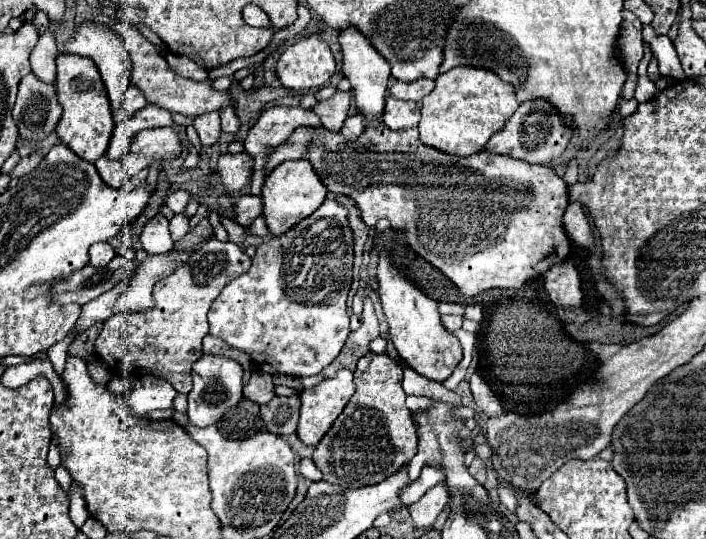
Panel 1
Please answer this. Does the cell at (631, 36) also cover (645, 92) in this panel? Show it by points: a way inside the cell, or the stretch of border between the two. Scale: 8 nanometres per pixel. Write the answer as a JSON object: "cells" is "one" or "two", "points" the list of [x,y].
{"cells":"two","points":[[634,98],[635,89],[638,83],[637,71],[638,67],[640,66],[641,60],[644,56],[645,44]]}

